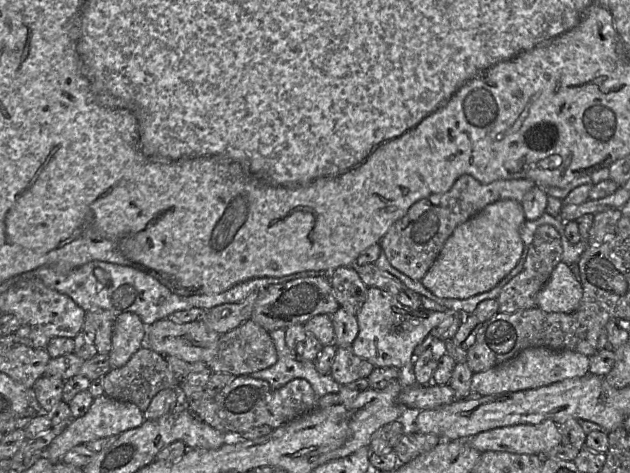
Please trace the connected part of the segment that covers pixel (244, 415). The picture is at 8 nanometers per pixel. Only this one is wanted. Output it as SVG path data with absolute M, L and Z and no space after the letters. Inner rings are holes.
M237 376L231 383L225 386L214 397L219 415L229 425L228 435L241 435L242 433L262 425L277 428L293 419L296 419L310 411L318 408L319 398L315 394L311 384L306 379L296 378L285 384L279 389L273 389L270 384L262 379L252 378L251 376Z

